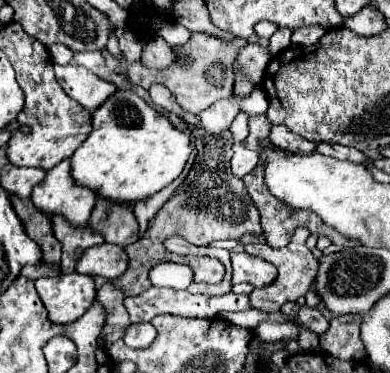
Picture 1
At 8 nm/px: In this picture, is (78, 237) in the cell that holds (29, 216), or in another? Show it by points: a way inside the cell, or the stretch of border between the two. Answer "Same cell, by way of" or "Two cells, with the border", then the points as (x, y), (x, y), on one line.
Two cells, with the border (51, 215), (54, 236), (56, 236), (57, 241), (60, 241), (61, 244), (60, 263)

